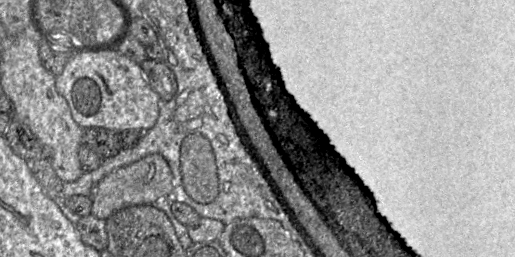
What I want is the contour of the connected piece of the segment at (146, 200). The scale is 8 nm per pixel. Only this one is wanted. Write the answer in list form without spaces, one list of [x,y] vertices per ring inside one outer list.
[[[151,154],[135,163],[114,170],[100,180],[92,195],[90,214],[106,220],[113,213],[126,207],[152,205],[160,198],[172,198],[172,190],[173,176],[167,161],[159,154]]]

